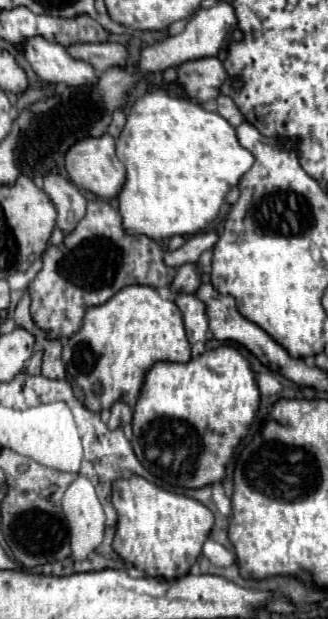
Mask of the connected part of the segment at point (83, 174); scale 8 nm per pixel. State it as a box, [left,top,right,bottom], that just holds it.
[65,134,125,198]

